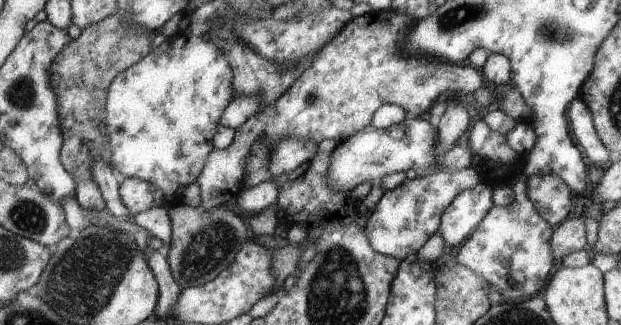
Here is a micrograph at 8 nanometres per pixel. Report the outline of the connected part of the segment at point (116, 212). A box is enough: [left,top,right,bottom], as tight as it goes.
[93,161,129,216]

